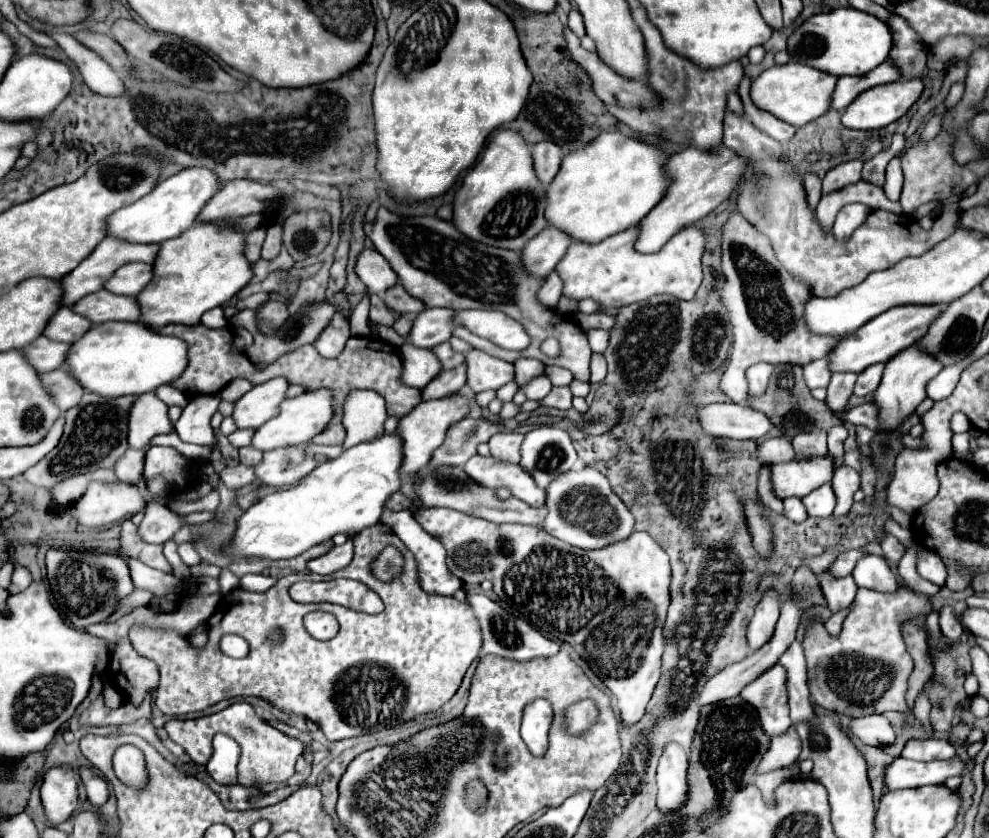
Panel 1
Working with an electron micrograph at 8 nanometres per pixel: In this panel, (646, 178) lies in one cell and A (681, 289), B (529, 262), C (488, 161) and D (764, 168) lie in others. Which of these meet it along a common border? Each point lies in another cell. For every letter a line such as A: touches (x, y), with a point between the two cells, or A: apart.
A: touches (604, 238)
B: touches (560, 231)
C: touches (545, 206)
D: apart

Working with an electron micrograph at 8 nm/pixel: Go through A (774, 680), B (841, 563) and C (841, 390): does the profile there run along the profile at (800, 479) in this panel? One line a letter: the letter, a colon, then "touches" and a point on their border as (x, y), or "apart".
A: apart
B: apart
C: apart

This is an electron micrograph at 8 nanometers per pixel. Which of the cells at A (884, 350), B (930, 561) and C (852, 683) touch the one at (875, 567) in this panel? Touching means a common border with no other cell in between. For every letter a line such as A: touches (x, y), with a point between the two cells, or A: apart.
A: apart
B: apart
C: touches (878, 590)

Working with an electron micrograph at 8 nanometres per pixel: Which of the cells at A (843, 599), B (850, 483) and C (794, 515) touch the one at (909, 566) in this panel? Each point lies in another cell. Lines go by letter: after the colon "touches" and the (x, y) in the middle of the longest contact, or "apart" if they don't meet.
A: apart
B: apart
C: apart

